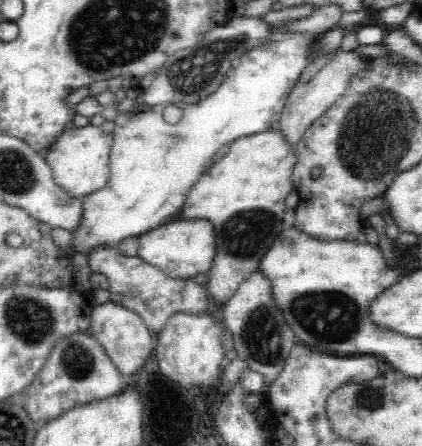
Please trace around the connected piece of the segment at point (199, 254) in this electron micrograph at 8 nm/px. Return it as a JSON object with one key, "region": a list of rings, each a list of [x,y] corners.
{"region":[[[176,216],[139,237],[137,256],[174,279],[200,279],[208,275],[216,255],[214,226],[206,219],[186,220]]]}

